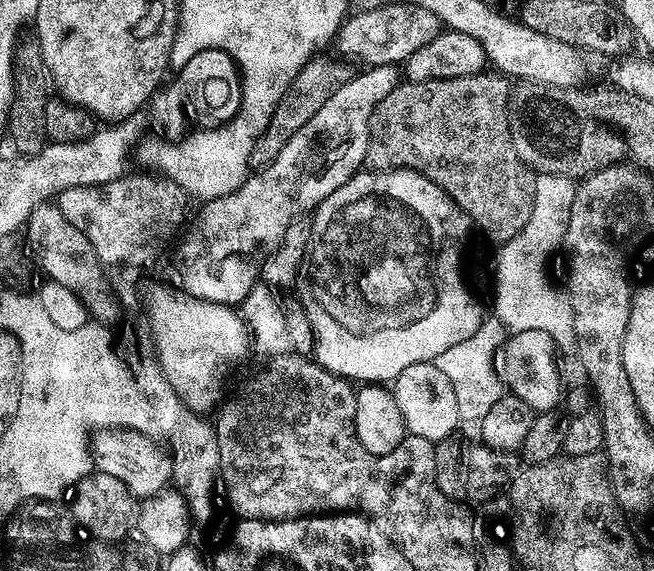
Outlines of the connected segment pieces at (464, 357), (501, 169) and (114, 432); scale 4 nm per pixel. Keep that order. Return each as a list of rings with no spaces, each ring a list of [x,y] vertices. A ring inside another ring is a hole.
[[[487,315],[478,330],[464,342],[458,342],[434,361],[440,372],[448,376],[458,400],[458,412],[463,423],[478,422],[486,416],[490,407],[506,394],[501,378],[497,358],[508,339],[504,323],[495,316]],[[496,358],[496,362],[494,362]]]
[[[485,70],[462,78],[442,78],[426,82],[401,82],[374,110],[370,118],[370,134],[366,164],[373,172],[393,172],[409,168],[421,172],[437,184],[451,200],[495,242],[509,240],[526,224],[536,193],[536,176],[518,158],[508,125],[509,77]]]
[[[106,428],[97,431],[90,440],[90,451],[95,471],[110,474],[110,478],[118,478],[138,498],[159,494],[169,487],[172,480],[171,455],[164,456],[157,441],[141,432],[133,432],[130,428]]]

